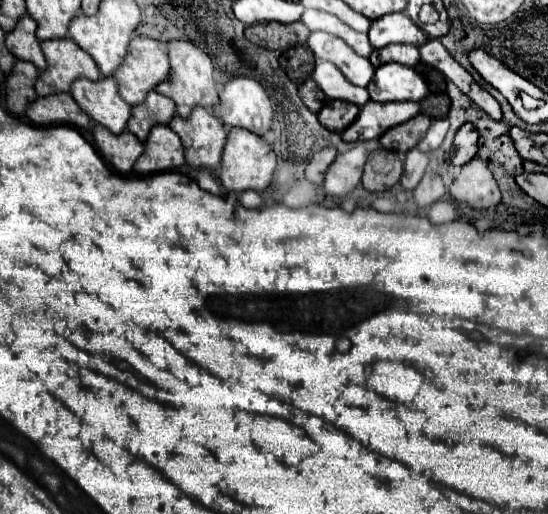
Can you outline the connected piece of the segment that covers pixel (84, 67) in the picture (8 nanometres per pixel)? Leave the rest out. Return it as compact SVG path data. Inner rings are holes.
M70 38L48 40L40 46L46 56L48 68L40 72L40 78L36 82L38 96L44 98L50 94L70 92L70 86L80 78L88 78L92 82L102 78L100 68L90 58L90 54L80 50Z

